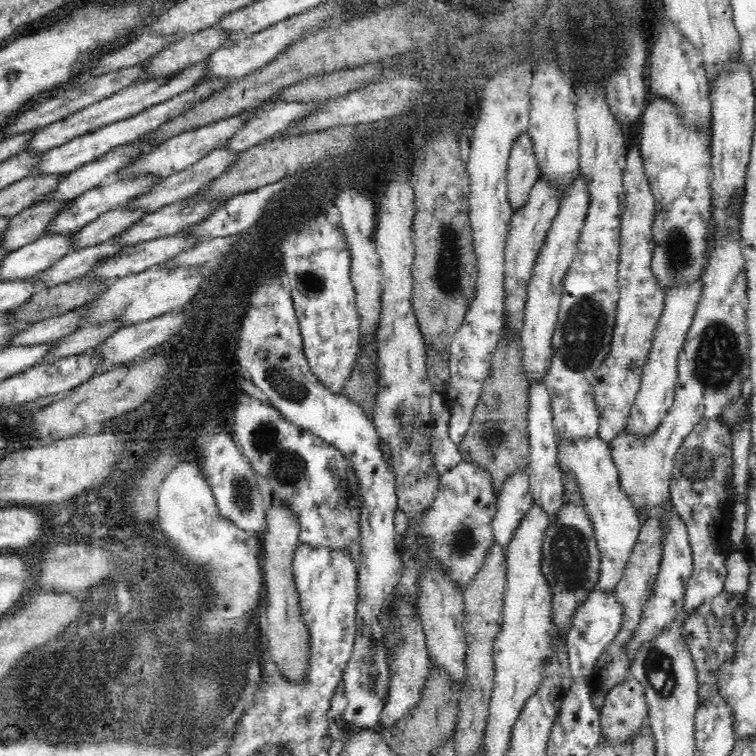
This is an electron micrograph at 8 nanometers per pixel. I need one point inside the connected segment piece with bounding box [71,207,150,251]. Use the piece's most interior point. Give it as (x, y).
(110, 223)

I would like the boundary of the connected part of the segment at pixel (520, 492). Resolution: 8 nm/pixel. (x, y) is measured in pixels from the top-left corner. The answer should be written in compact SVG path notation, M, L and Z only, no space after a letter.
M528 472L515 473L506 480L497 495L497 512L493 522L495 544L499 544L504 552L507 552L514 532L530 508L533 508L533 496Z

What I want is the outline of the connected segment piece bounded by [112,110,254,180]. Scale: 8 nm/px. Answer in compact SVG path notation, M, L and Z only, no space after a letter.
M248 110L248 112L244 112L244 114L197 127L194 130L183 132L178 136L173 136L168 140L164 140L164 142L154 147L149 153L142 153L137 159L128 161L119 170L119 174L114 174L112 180L130 180L130 178L146 176L146 174L151 174L153 178L163 179L164 177L170 176L172 173L184 170L198 162L201 158L204 158L204 156L214 149L223 148L225 142L229 138L232 138L252 116L254 116L254 113L252 113L252 110Z

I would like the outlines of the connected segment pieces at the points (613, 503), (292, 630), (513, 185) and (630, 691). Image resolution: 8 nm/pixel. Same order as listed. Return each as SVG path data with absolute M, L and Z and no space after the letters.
M599 436L586 440L558 440L561 472L574 475L586 513L590 514L594 538L601 554L599 588L612 592L622 579L626 563L638 540L641 520L620 483L620 473L612 459L611 446Z
M274 499L273 506L266 512L267 528L262 535L263 585L268 592L267 638L271 659L281 674L292 681L303 681L307 677L310 656L310 633L302 620L298 588L294 583L293 560L296 548L300 545L298 520L288 507L280 505Z
M527 132L522 133L513 142L508 159L507 195L514 212L526 204L539 175L532 138Z
M631 676L613 686L599 712L601 738L608 744L624 744L637 734L648 716L642 685Z

